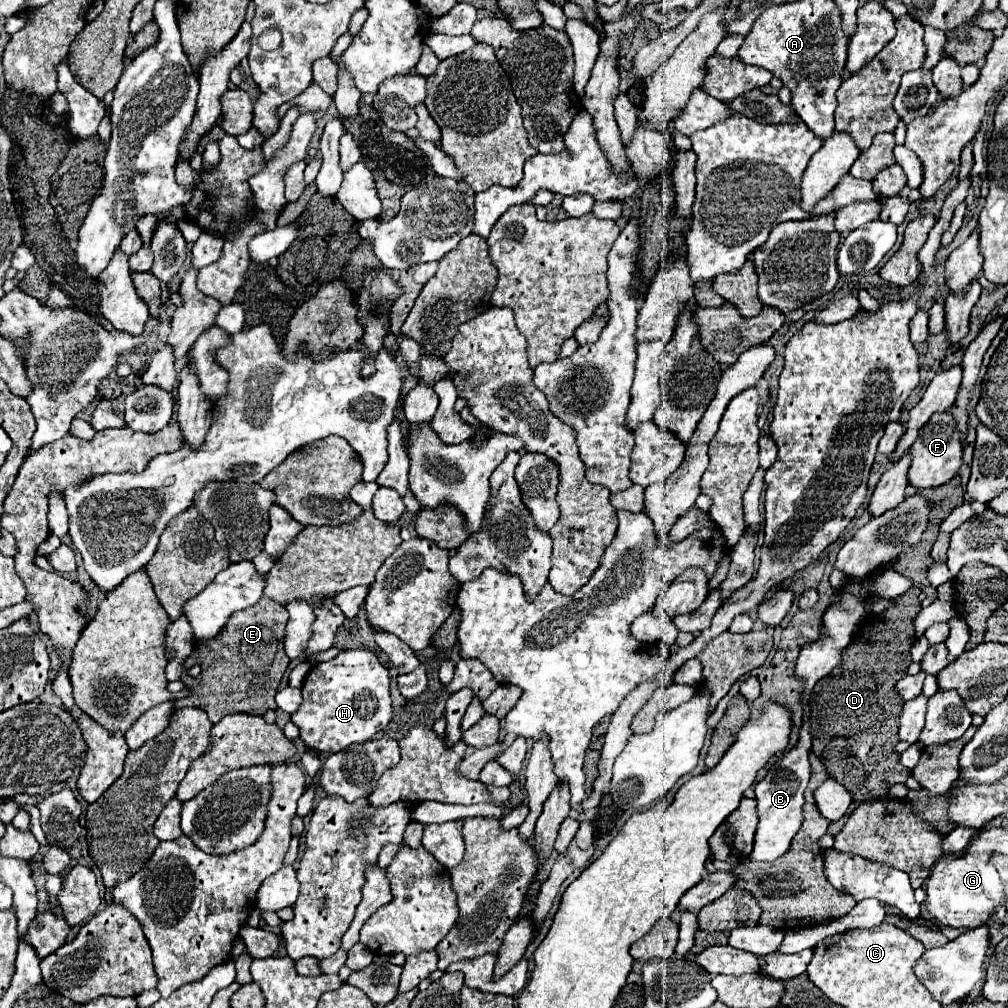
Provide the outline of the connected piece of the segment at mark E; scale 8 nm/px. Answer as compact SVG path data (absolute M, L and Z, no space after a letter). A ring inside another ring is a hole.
M262 597L256 605L232 613L222 631L210 641L194 641L192 653L184 661L184 669L200 665L202 673L194 679L186 671L180 681L186 685L188 695L174 701L174 709L200 707L208 713L212 723L218 723L230 713L264 715L268 709L276 709L274 695L282 681L282 675L290 663L284 653L284 625L288 611L284 605Z

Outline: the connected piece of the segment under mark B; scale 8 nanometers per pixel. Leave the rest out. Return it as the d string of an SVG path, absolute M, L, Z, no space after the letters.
M806 725L800 731L800 741L794 749L784 753L774 767L768 771L766 779L756 783L756 801L758 801L758 831L754 837L754 851L750 857L754 861L776 861L782 857L788 847L792 837L798 833L802 825L802 805L804 805L804 789L810 779L810 763L808 763L808 753L812 747L812 735Z

